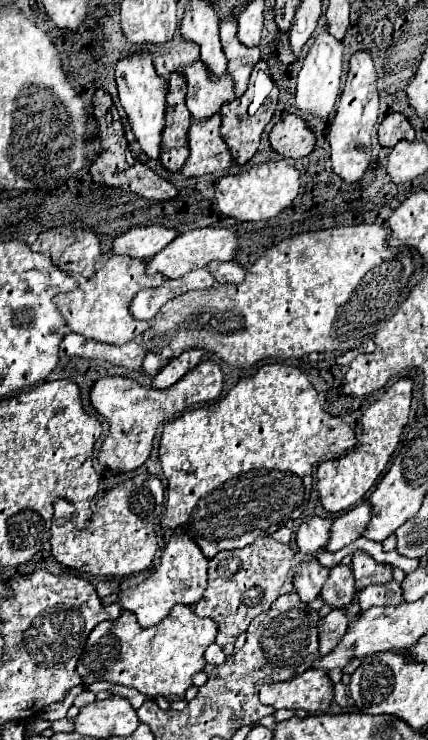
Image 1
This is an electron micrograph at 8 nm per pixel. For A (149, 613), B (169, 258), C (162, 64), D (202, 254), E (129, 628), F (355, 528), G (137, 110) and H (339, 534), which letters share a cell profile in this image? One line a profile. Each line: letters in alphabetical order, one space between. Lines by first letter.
A
B D
C
E
F H
G

